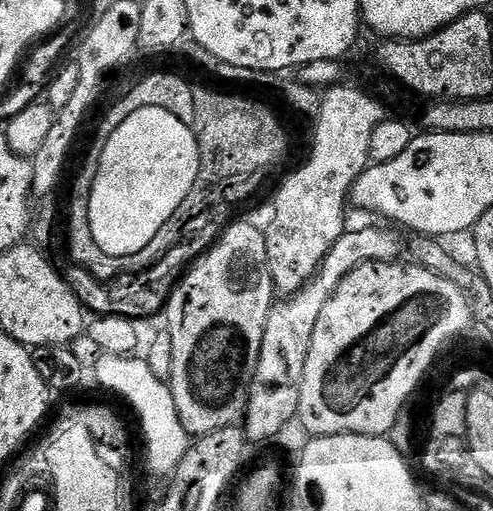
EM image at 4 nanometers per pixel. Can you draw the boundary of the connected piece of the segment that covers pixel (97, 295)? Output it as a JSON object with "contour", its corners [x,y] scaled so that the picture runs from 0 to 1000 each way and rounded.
{"contour":[[[394,460],[371,466],[341,497],[323,511],[310,515],[294,530],[280,530],[274,538],[245,538],[239,546],[197,546],[187,534],[178,534],[168,523],[142,519],[132,524],[130,544],[142,564],[158,577],[176,611],[193,618],[241,616],[254,624],[290,628],[310,616],[327,618],[335,611],[337,597],[345,589],[345,575],[361,560],[381,524],[402,505],[406,495],[426,489],[430,468],[418,460]]]}

